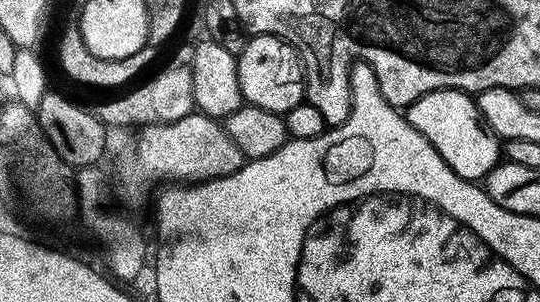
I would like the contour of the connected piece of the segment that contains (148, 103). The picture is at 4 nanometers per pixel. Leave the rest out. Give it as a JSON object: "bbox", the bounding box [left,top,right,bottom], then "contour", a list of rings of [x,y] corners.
{"bbox":[91,44,195,129],"contour":[[[194,44],[181,46],[170,59],[169,63],[145,83],[140,82],[123,96],[92,104],[91,112],[108,128],[124,127],[126,129],[151,126],[153,124],[169,124],[192,114],[195,98],[193,97],[193,63]]]}

